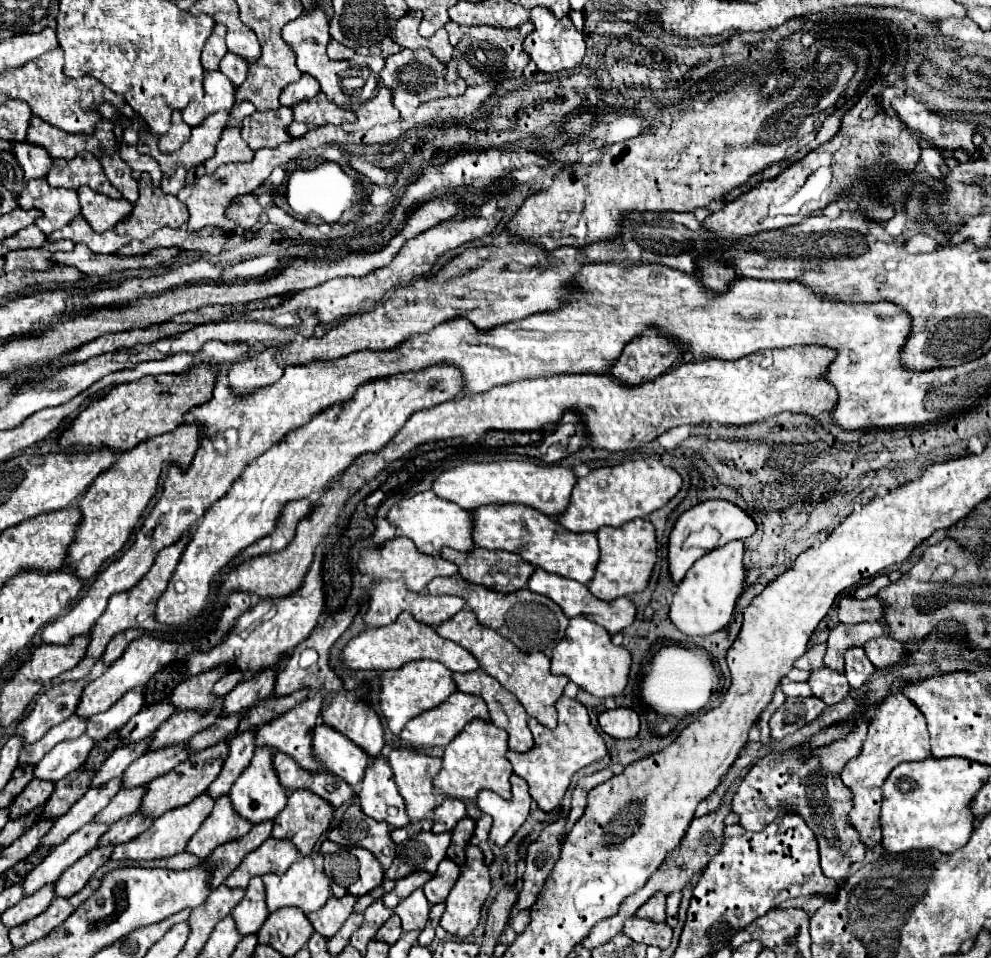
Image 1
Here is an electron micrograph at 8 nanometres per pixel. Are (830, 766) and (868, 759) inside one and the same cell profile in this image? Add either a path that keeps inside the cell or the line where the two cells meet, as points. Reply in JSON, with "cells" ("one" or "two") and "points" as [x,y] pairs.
{"cells":"two","points":[[848,819],[848,813],[852,810],[852,792],[845,788],[840,773],[850,759],[860,754],[865,734],[867,734],[871,713]]}

